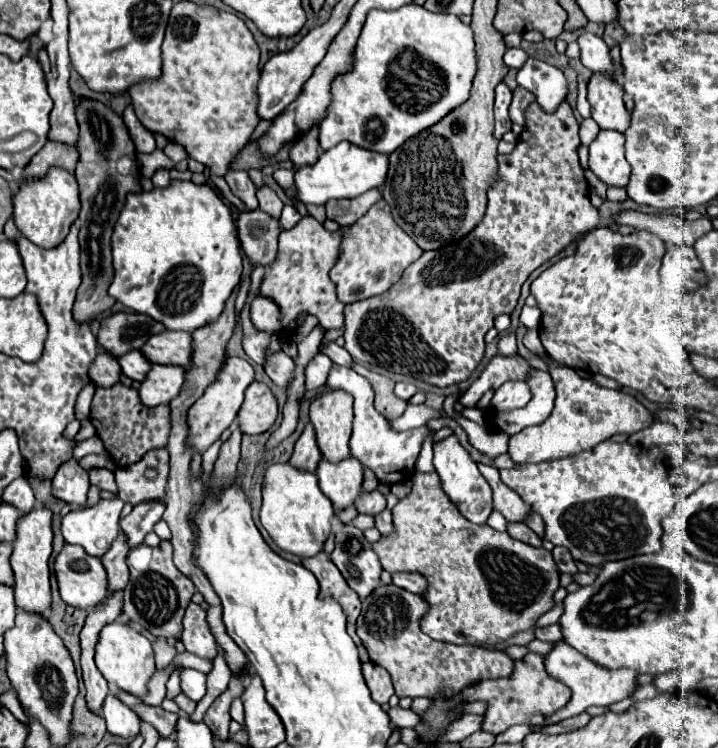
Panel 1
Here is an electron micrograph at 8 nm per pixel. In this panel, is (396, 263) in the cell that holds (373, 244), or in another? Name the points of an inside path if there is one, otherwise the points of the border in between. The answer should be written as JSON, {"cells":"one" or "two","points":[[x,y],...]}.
{"cells":"one","points":[[386,256]]}

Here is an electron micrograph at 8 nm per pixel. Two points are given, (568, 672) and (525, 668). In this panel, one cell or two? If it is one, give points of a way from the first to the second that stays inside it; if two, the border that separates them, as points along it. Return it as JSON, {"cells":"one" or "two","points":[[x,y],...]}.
{"cells":"two","points":[[540,727],[548,717],[563,709],[572,698],[572,690],[563,681],[557,680],[546,671],[544,657]]}

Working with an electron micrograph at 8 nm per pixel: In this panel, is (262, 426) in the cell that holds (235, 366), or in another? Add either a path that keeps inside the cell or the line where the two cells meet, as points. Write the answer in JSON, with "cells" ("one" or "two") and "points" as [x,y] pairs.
{"cells":"two","points":[[236,423],[238,413],[240,412],[245,397],[246,389],[255,380]]}

